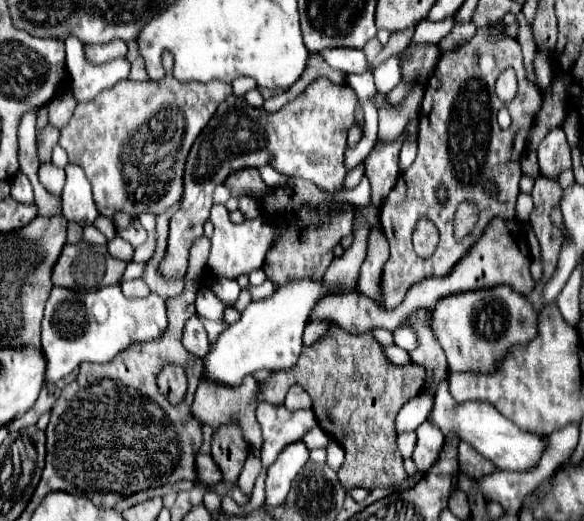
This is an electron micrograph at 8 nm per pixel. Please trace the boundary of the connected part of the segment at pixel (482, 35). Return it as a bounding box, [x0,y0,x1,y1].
[377,27,541,311]

